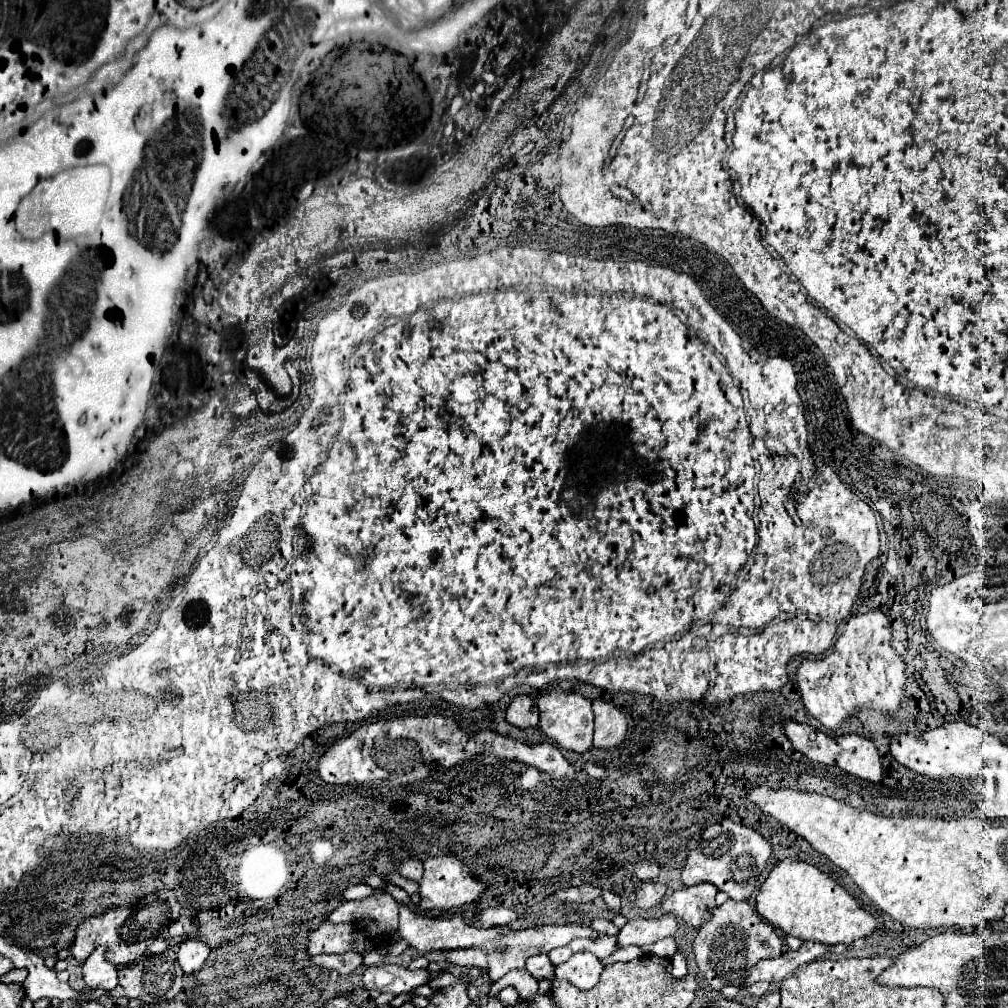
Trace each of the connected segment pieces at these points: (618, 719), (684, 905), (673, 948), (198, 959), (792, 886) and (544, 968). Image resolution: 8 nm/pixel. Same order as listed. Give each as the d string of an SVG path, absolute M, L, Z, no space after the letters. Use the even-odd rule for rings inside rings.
M601 699L593 701L593 713L595 713L593 745L597 749L619 747L625 741L625 733L627 733L625 715L613 703L605 703Z
M711 883L683 887L661 901L661 913L673 913L687 929L699 929L713 915L715 895L717 887Z
M667 937L649 947L643 947L643 951L647 951L649 955L657 955L657 957L673 957L677 953L677 943L673 937Z
M185 941L179 945L177 961L185 975L193 975L201 971L207 955L209 955L209 945L199 943L199 941Z
M785 859L779 861L757 893L757 913L785 935L795 935L801 941L817 941L823 945L851 945L859 937L869 937L875 931L875 917L861 909L835 879L821 873L817 867Z
M537 955L537 957L529 957L529 961L527 961L527 965L525 965L525 971L527 973L531 973L535 979L539 979L539 977L551 977L553 975L553 965L551 965L551 961L549 961L549 957L547 955Z

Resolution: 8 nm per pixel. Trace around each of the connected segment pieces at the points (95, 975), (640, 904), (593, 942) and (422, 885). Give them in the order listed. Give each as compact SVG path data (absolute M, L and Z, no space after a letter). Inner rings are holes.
M103 947L95 949L83 965L83 981L91 991L93 989L111 991L117 985L117 967L113 963L107 963L103 953L105 953Z
M641 883L641 887L635 891L635 907L641 911L653 909L667 893L667 885L663 883Z
M599 935L595 939L575 939L569 943L571 951L577 953L577 951L589 951L589 953L595 953L599 959L605 959L609 955L615 953L617 949L617 943L615 943L615 937L607 937L607 935Z
M443 851L439 855L433 855L433 857L423 857L423 877L419 881L419 895L421 895L421 901L419 901L419 909L421 911L449 911L449 909L459 909L467 903L473 903L479 899L479 895L483 893L485 885L481 881L477 881L471 871L451 853Z

